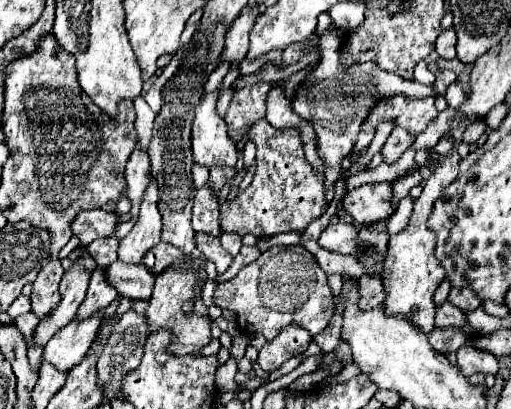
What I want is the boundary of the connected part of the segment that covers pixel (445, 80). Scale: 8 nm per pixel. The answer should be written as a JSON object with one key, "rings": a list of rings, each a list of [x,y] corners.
{"rings":[[[452,71],[452,76],[439,76],[439,78],[436,78],[435,84],[434,84],[434,92],[436,93],[436,96],[445,95],[445,92],[450,84],[455,82],[457,79],[457,76]]]}

